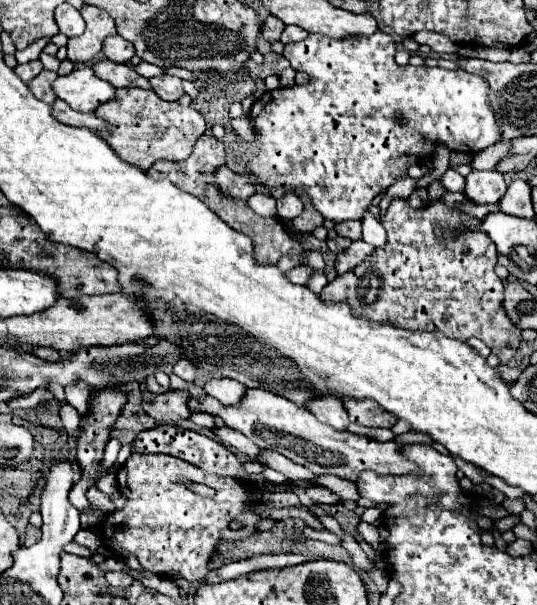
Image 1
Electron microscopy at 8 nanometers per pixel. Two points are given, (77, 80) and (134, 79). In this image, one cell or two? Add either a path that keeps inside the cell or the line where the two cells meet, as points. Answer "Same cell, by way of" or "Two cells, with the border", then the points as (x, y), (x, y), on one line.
Two cells, with the border (91, 64), (99, 78), (107, 80), (109, 84), (118, 89)

